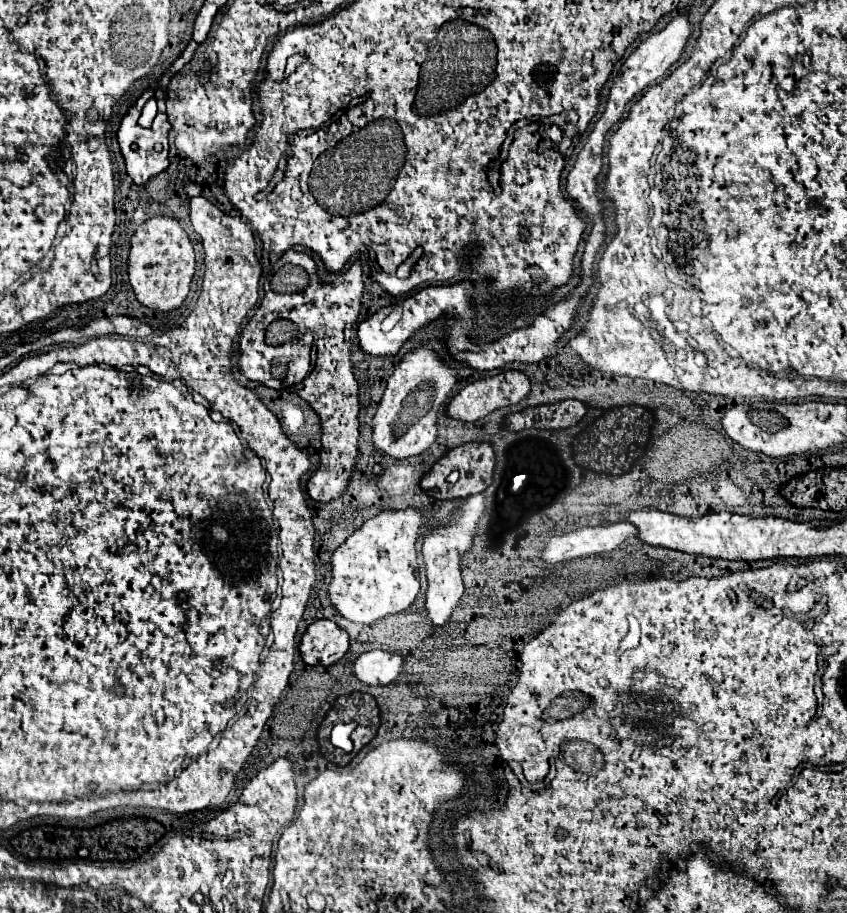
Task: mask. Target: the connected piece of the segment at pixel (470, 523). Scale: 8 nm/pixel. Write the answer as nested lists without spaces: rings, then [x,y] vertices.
[[[474,494],[462,502],[462,514],[450,526],[432,530],[422,544],[422,556],[424,556],[424,564],[426,564],[426,576],[428,576],[426,608],[428,608],[428,616],[432,620],[432,624],[436,624],[436,626],[442,626],[444,622],[448,622],[452,612],[460,604],[460,598],[464,594],[460,556],[470,552],[476,530],[478,530],[478,522],[482,516],[484,516],[484,494]]]

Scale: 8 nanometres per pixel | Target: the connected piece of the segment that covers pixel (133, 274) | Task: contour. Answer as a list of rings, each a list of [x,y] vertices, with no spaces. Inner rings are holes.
[[[152,216],[144,224],[140,224],[136,234],[132,236],[130,256],[128,256],[128,276],[130,276],[130,284],[136,292],[138,302],[148,308],[158,308],[164,312],[178,308],[184,302],[188,290],[190,291],[186,300],[190,296],[196,296],[196,302],[190,308],[190,312],[198,301],[206,269],[204,266],[205,253],[196,251],[191,242],[202,243],[202,239],[195,232],[190,220],[188,224],[179,223],[170,216]]]

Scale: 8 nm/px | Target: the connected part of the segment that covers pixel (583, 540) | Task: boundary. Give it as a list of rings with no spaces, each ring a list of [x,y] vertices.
[[[616,522],[608,526],[594,526],[594,528],[580,528],[568,534],[558,534],[550,538],[550,542],[544,546],[540,556],[556,564],[556,560],[572,560],[592,554],[610,552],[616,546],[620,546],[628,538],[636,538],[638,528],[630,522]]]

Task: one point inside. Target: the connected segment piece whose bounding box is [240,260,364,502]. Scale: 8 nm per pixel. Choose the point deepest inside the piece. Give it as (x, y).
(323, 309)

